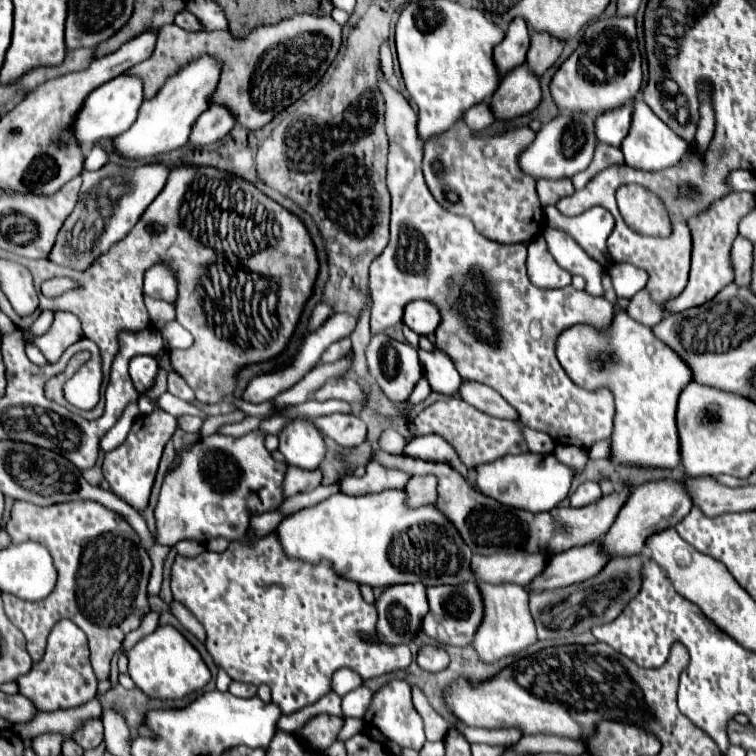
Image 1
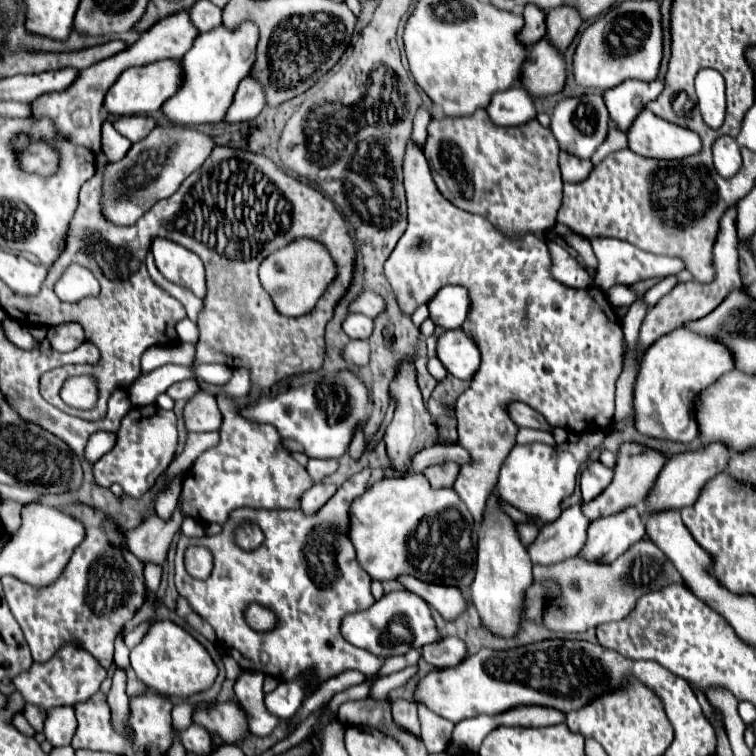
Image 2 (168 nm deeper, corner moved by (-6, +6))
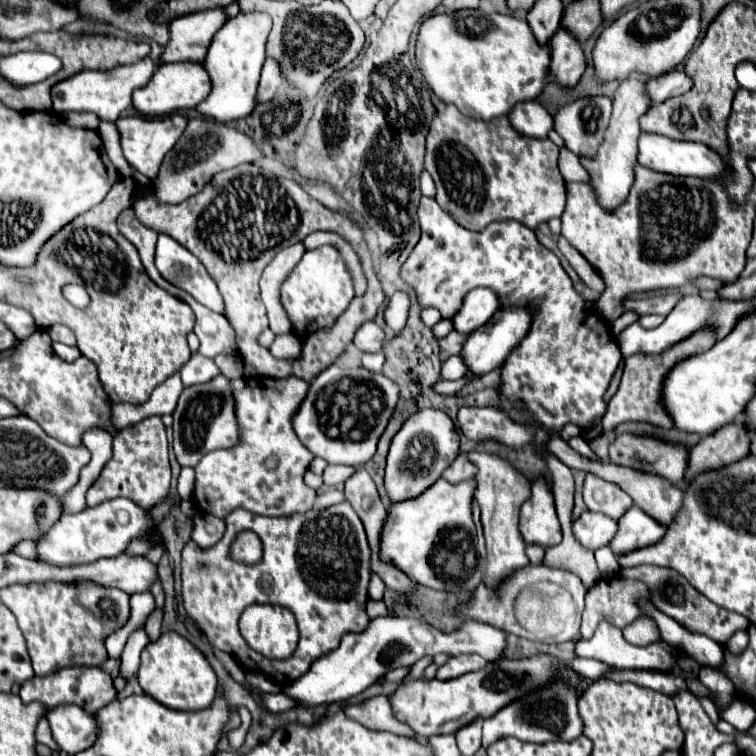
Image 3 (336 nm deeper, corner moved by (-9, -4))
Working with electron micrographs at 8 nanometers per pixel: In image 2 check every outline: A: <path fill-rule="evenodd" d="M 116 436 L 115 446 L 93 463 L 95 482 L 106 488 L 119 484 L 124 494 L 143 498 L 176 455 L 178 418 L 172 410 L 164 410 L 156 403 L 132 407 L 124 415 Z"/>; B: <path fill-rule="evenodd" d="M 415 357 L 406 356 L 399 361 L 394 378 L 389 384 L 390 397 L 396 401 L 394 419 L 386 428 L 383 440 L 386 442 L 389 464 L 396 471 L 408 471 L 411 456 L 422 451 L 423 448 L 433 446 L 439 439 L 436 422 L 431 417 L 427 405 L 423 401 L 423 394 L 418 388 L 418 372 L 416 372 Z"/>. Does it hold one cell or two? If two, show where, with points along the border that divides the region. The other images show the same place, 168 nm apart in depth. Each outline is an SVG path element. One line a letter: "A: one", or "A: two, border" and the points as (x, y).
A: one
B: one

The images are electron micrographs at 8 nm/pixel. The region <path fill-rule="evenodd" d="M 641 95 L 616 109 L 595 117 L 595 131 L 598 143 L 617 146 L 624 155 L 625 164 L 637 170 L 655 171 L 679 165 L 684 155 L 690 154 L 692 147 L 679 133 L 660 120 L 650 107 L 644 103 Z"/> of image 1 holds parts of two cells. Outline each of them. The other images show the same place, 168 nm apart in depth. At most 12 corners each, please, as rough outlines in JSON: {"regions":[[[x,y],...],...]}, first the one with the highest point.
{"regions":[[[641,95],[620,145],[625,164],[679,165],[692,147]],[[633,103],[595,117],[598,143],[620,147]]]}

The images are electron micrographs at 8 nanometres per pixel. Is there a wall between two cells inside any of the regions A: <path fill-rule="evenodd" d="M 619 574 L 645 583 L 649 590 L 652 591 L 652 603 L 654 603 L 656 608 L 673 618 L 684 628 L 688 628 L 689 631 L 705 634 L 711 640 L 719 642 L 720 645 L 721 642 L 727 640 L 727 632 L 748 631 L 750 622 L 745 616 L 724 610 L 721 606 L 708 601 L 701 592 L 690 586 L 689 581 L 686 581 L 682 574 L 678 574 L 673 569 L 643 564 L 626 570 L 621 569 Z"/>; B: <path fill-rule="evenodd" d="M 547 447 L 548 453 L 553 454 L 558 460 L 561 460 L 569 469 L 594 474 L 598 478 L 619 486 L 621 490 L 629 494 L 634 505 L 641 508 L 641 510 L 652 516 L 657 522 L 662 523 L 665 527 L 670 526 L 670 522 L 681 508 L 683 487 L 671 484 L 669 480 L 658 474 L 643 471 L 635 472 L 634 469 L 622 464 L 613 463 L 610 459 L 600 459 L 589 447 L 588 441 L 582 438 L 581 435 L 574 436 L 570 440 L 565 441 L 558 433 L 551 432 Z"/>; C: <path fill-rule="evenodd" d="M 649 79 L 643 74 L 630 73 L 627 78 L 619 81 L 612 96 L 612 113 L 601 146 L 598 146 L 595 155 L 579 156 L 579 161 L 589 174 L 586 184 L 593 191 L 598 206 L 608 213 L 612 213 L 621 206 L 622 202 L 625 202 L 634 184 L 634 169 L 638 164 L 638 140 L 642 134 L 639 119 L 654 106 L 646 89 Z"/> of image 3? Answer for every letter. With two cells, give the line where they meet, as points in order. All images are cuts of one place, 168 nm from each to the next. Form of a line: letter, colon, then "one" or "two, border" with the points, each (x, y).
A: one
B: two, border (566, 443), (586, 457), (599, 459)
C: one

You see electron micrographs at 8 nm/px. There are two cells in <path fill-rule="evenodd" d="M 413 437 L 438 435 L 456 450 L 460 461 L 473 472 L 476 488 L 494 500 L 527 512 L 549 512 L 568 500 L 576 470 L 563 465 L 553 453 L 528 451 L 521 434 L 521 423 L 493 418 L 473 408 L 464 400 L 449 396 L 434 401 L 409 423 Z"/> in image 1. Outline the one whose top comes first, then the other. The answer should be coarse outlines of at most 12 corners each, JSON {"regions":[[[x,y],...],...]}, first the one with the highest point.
{"regions":[[[464,400],[434,401],[409,423],[438,435],[469,472],[528,445],[521,423]],[[553,453],[474,468],[476,488],[510,508],[549,512],[577,473]]]}

